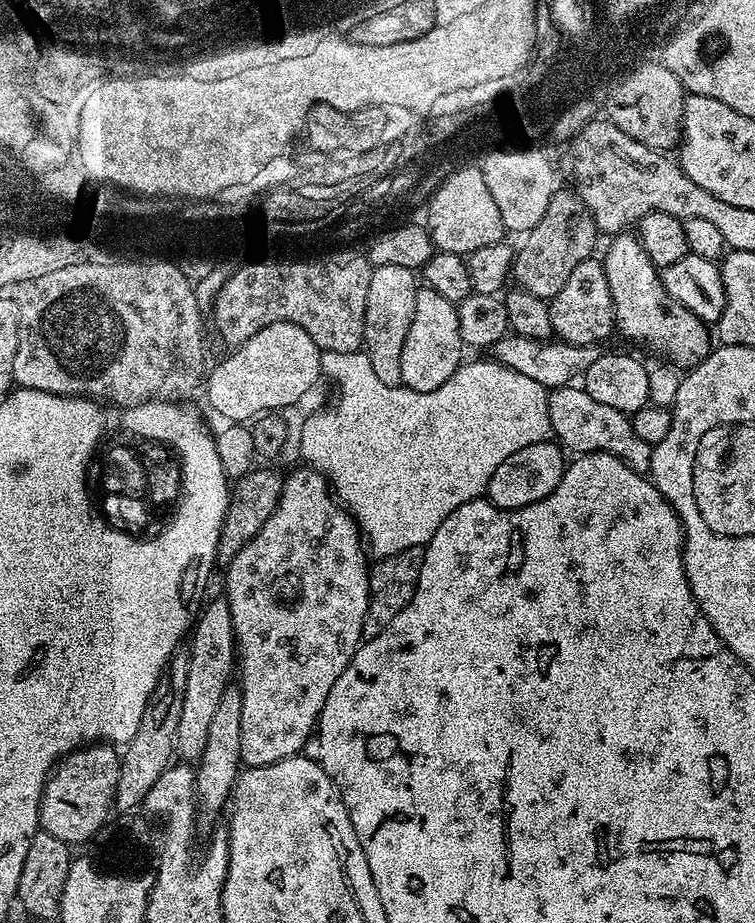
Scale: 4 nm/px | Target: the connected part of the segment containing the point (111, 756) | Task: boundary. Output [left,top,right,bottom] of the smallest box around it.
[40,742,121,846]

